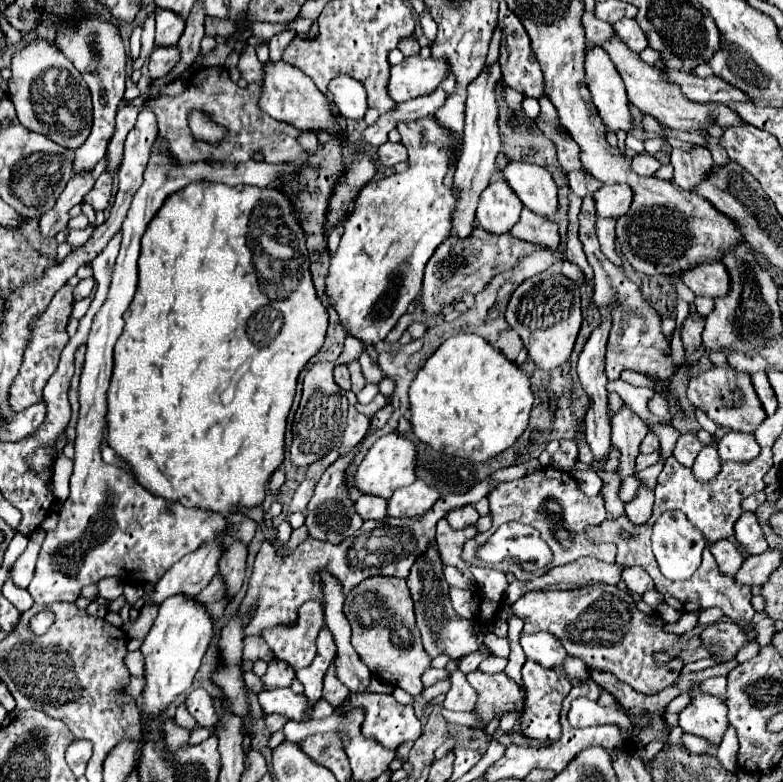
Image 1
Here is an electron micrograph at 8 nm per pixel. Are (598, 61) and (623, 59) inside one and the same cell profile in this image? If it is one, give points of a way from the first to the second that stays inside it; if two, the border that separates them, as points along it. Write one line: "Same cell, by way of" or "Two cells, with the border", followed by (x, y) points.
Two cells, with the border (601, 45), (614, 63), (618, 74), (620, 74), (629, 102)

